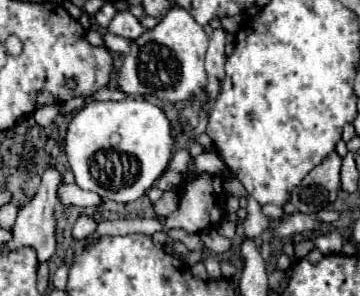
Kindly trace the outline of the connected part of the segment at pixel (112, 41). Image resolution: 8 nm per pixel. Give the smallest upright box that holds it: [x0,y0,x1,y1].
[104,33,132,53]

